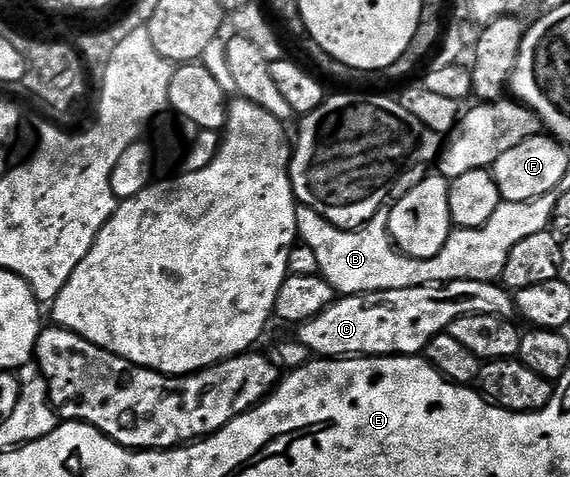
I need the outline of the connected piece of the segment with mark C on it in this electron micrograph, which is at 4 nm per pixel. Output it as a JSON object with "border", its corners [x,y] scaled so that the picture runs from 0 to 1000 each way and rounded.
{"border":[[[826,587],[746,595],[716,608],[633,612],[588,627],[567,654],[521,681],[519,711],[558,751],[730,746],[760,704],[777,702],[795,671],[821,658],[863,658],[902,671],[900,618],[879,593]]]}

